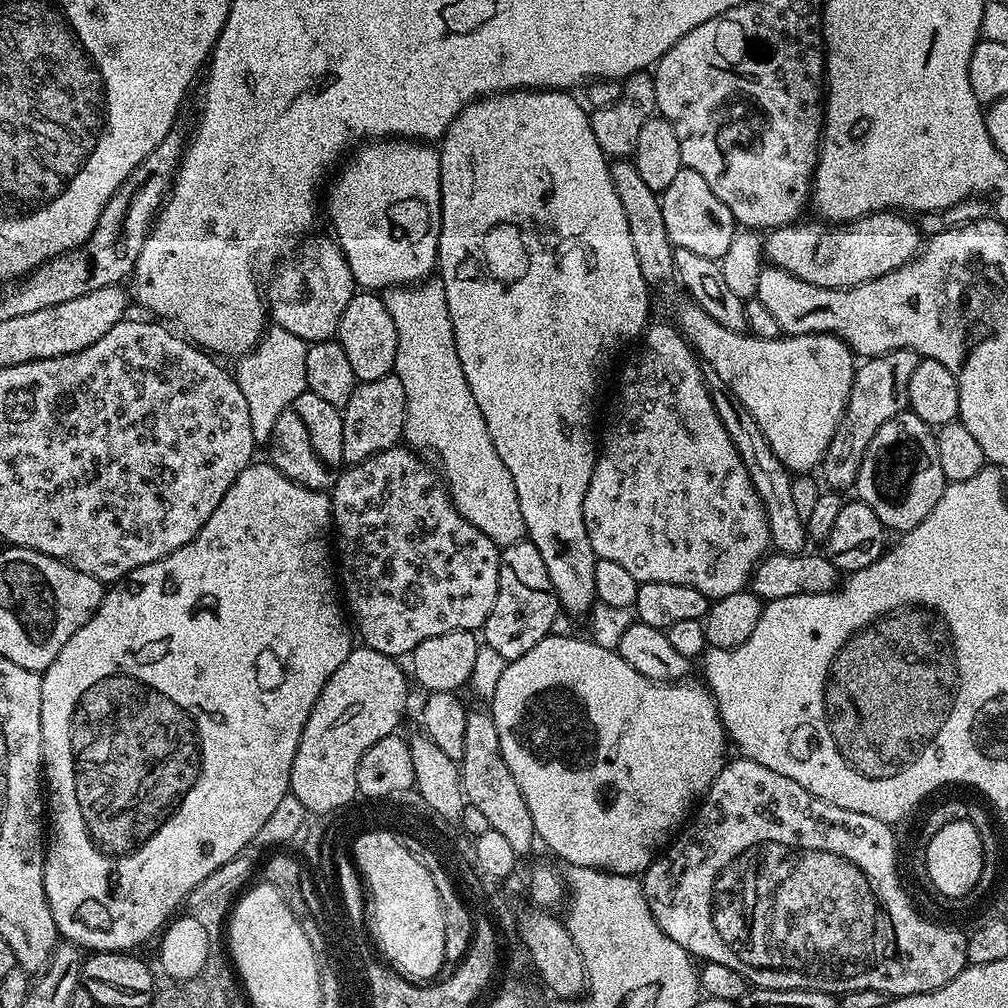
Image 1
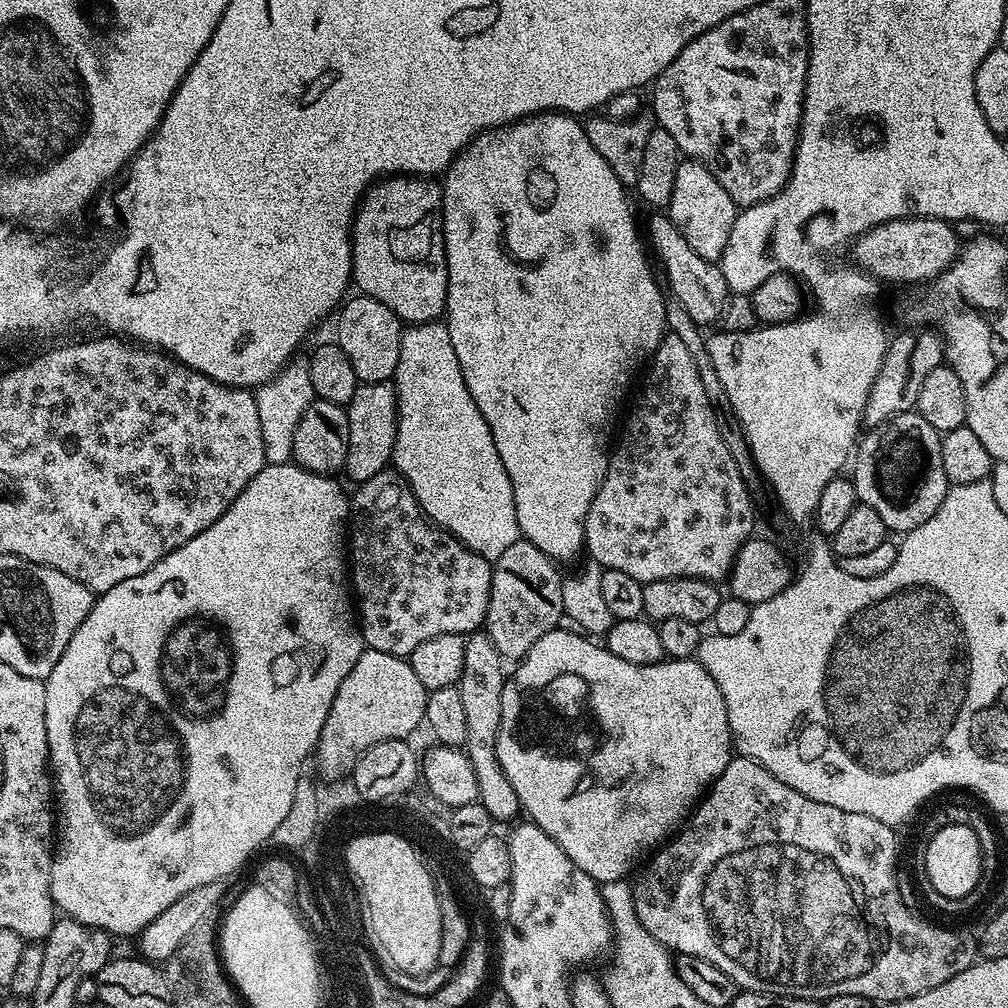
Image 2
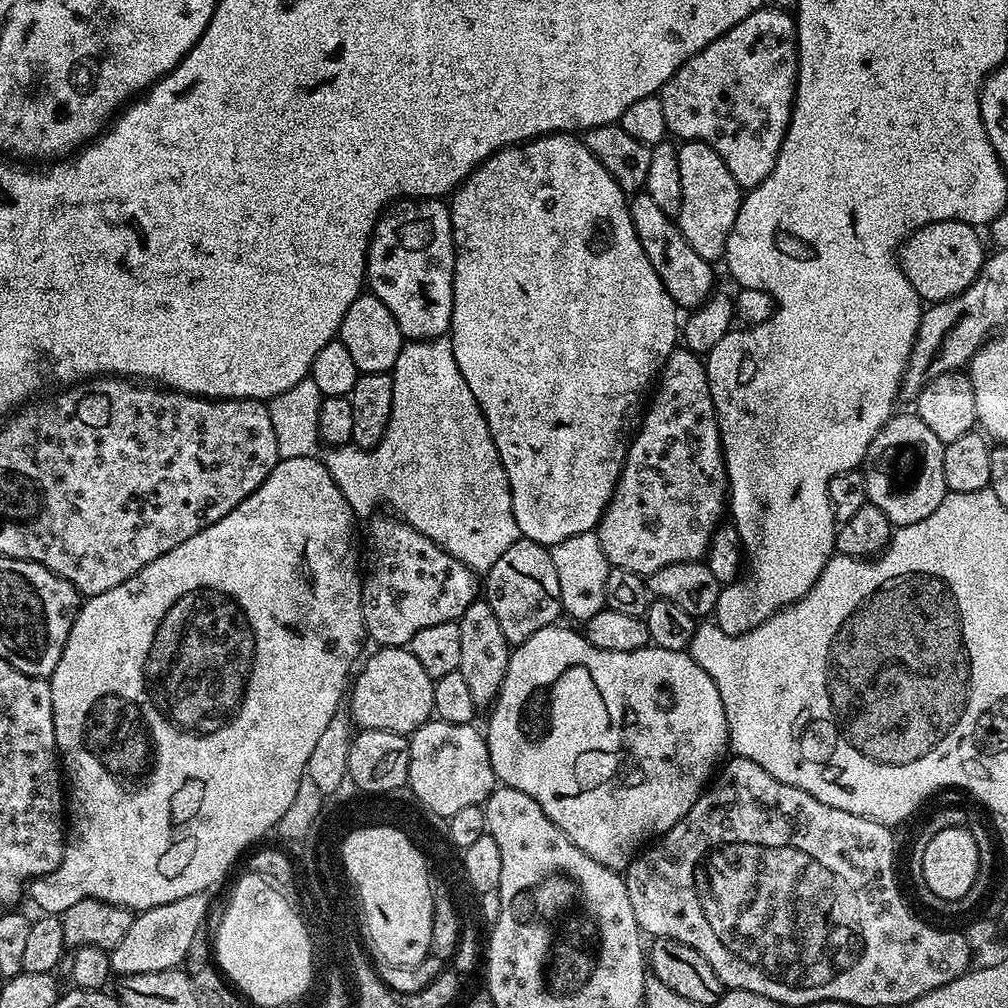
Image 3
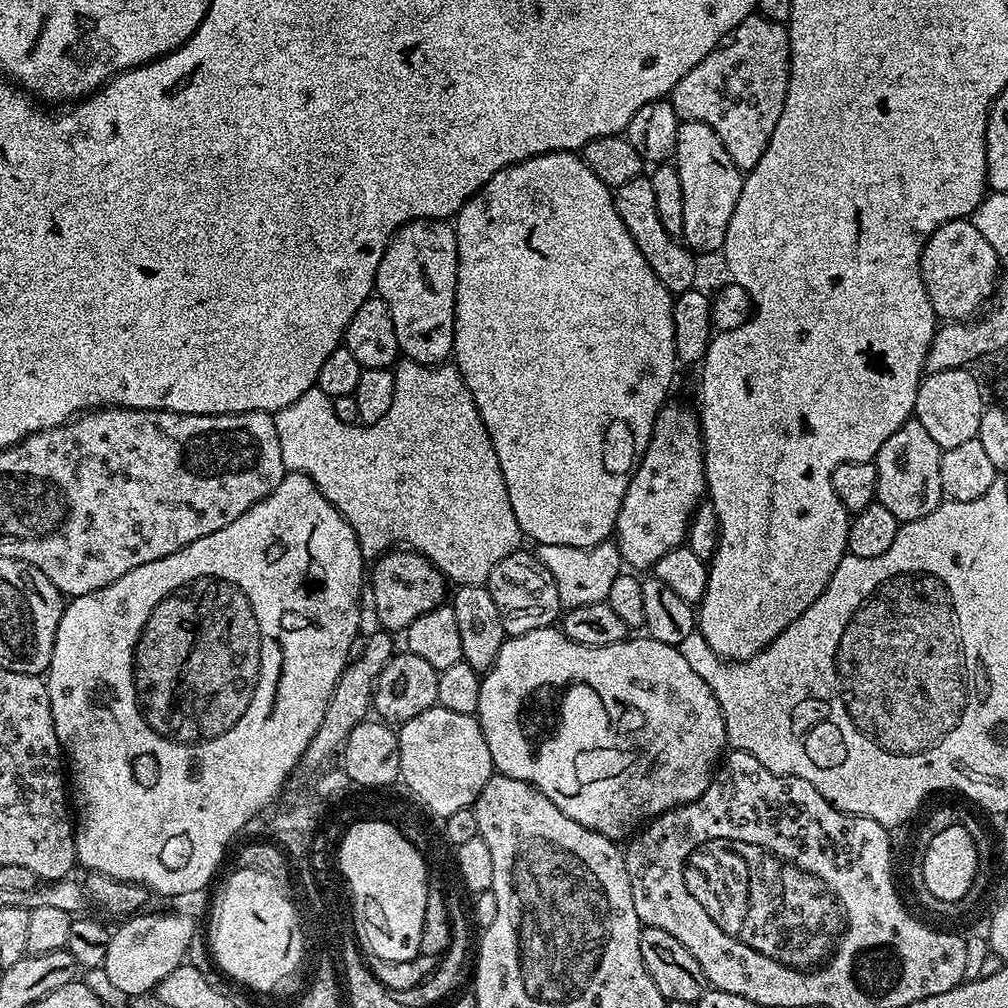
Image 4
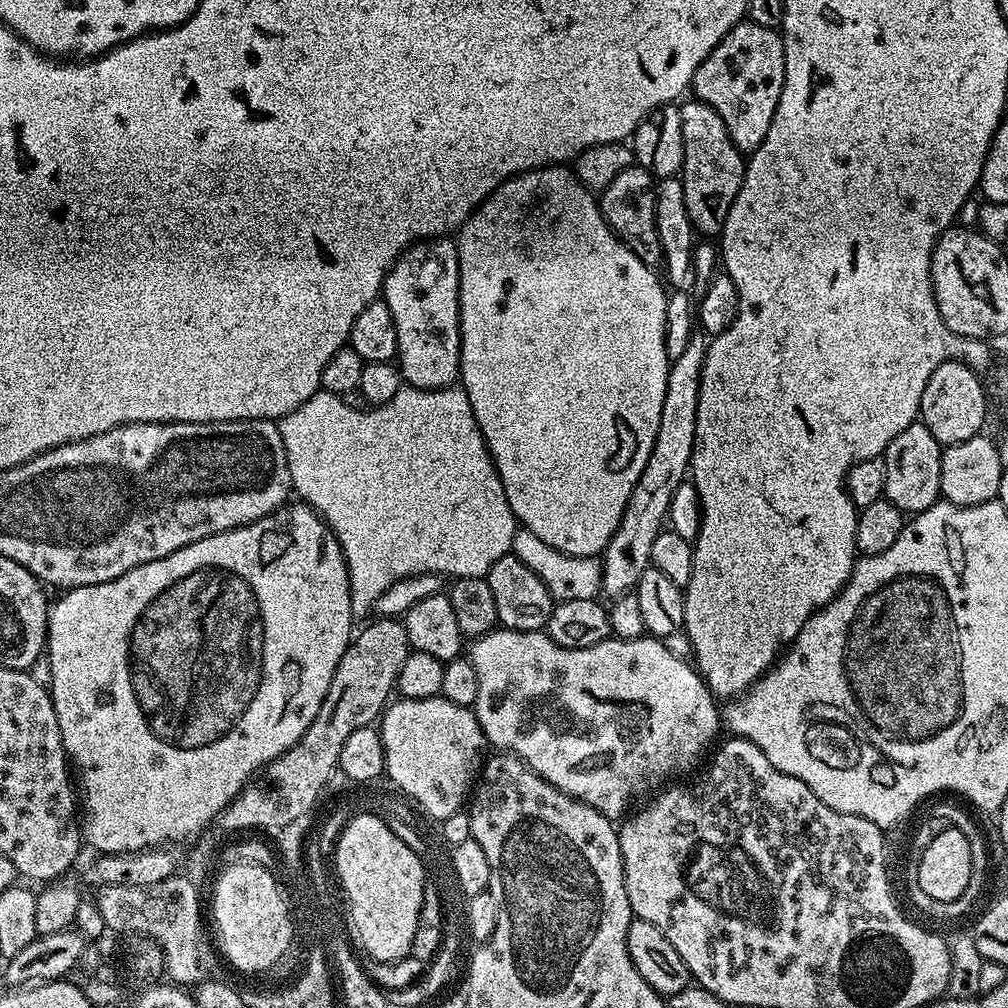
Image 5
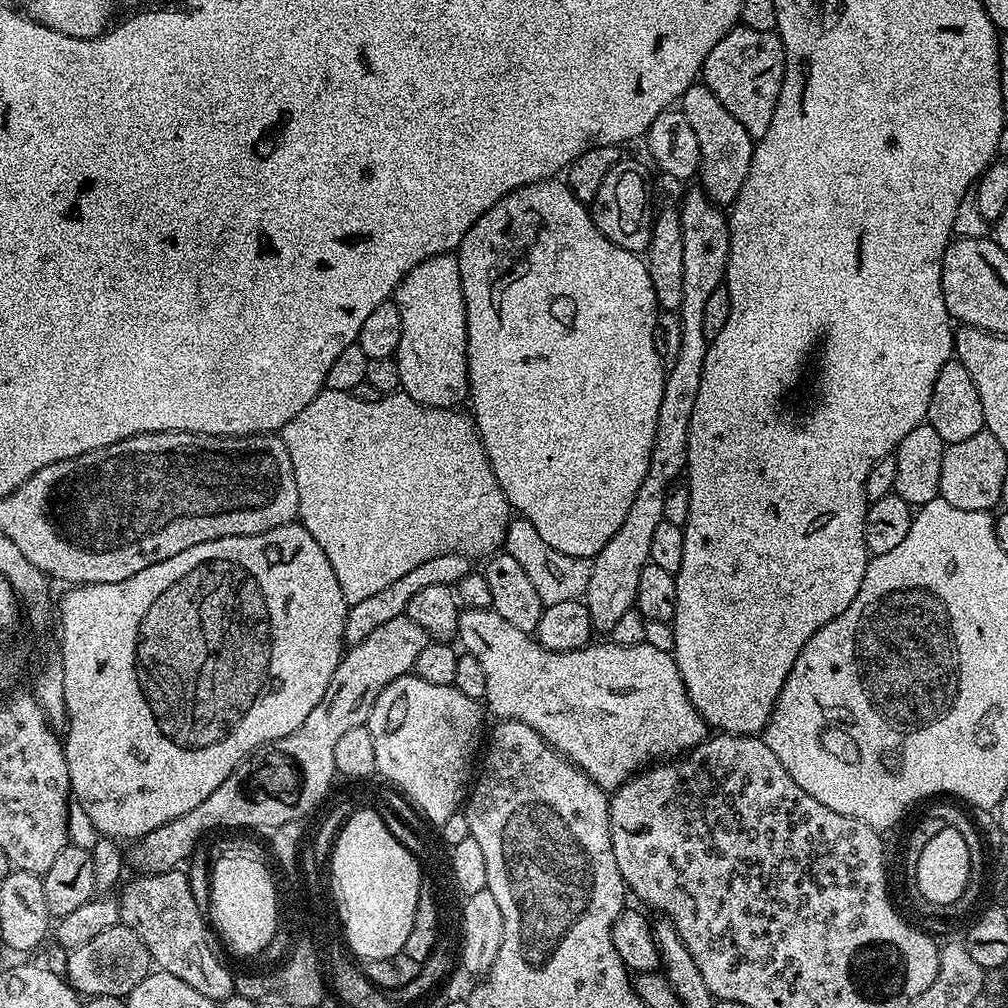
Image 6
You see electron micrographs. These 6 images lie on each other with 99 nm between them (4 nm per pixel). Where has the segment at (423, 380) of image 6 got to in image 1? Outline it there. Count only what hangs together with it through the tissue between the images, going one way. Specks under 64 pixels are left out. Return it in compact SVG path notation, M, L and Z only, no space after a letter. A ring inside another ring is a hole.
M377 138L361 143L343 164L344 169L337 174L336 181L328 192L328 216L332 219L332 228L336 231L335 239L344 251L344 257L357 285L364 290L387 290L415 286L427 281L438 264L436 255L440 237L439 151L428 142Z

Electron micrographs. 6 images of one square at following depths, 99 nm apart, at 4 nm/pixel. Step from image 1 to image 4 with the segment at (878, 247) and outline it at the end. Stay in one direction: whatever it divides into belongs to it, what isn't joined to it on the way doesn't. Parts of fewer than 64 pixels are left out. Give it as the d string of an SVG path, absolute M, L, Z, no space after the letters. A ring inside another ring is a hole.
M971 219L951 220L938 226L924 243L920 255L922 282L937 317L944 322L973 319L993 299L1000 264L1001 257L974 228Z

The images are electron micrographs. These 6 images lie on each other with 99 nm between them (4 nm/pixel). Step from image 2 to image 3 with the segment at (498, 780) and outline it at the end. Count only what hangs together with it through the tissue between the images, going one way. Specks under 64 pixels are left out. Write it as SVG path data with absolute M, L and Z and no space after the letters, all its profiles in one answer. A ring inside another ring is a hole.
M478 598L466 608L458 621L461 657L457 672L462 674L469 693L478 708L489 707L500 692L500 686L505 680L506 666L509 665L511 647L485 599Z

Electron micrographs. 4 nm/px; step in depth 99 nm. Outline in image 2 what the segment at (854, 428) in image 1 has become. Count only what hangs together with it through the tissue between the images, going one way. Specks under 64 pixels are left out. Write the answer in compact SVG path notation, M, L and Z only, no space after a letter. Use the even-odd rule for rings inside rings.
M912 331L916 332L904 332L901 336L891 337L888 353L878 370L878 378L874 378L874 386L866 402L865 425L884 424L898 414L913 411L918 402L918 390L922 390L922 382L926 382L926 374L945 363L944 342L935 331Z

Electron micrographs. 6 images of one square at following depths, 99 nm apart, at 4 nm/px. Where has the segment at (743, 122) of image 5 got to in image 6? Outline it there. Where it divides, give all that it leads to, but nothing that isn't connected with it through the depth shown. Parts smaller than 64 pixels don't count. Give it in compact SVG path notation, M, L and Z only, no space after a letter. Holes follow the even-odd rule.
M743 26L731 28L726 33L722 42L718 42L714 50L710 50L710 54L704 59L702 69L702 82L712 91L714 98L718 98L718 102L722 102L722 106L726 106L726 110L730 110L730 114L734 114L734 118L742 122L746 134L750 134L753 141L761 140L766 130L770 130L770 118L774 118L774 106L778 106L778 94L782 90L783 77L784 43L779 36L775 32L750 30Z

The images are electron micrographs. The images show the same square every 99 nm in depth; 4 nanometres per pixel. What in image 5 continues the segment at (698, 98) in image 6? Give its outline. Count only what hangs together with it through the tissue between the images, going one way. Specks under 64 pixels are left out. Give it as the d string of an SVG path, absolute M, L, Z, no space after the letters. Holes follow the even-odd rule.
M688 99L679 105L682 114L682 139L686 141L682 169L686 210L692 227L701 237L716 238L723 233L726 214L730 214L730 206L744 181L746 160L730 138L726 122L718 118L715 110L701 100Z

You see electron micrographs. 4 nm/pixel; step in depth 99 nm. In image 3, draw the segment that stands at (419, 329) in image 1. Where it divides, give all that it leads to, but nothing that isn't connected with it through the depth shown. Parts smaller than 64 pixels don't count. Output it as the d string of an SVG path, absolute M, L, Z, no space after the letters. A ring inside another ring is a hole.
M440 336L437 340L413 340L405 343L403 350L398 354L398 362L394 362L391 370L392 385L394 386L394 402L390 410L390 422L386 426L386 434L372 448L357 448L355 444L349 442L339 446L332 446L327 449L328 453L322 456L326 470L330 470L330 478L342 490L342 498L352 507L353 513L357 517L368 518L385 504L385 509L391 510L399 519L404 520L414 530L426 534L442 550L446 550L458 562L465 564L470 571L477 574L486 574L514 546L516 540L521 539L518 530L518 522L514 522L514 506L512 505L512 495L510 494L510 482L506 478L506 470L502 466L502 458L498 454L498 446L494 446L494 438L488 429L486 418L470 391L470 386L466 386L466 378L462 378L462 370L458 370L458 362L454 362L454 350L452 341L448 336Z

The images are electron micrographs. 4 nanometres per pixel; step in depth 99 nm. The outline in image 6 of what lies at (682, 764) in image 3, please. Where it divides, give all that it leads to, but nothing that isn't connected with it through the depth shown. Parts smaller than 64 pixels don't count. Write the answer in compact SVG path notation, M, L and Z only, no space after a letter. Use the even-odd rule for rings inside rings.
M465 607L458 618L456 636L458 637L458 641L460 640L461 645L459 644L459 647L463 649L463 651L469 652L474 658L478 658L478 662L482 666L482 671L486 674L486 694L484 695L484 700L486 701L487 711L491 713L491 715L493 712L496 718L500 720L517 720L533 728L547 744L552 745L552 747L567 758L575 768L581 768L599 788L605 790L620 788L641 770L657 762L679 757L681 754L695 748L696 745L701 744L709 735L710 725L700 717L700 711L696 709L694 702L690 700L690 694L682 682L682 674L678 670L676 660L672 657L671 652L663 652L646 643L635 644L634 646L618 646L611 642L605 642L605 644L592 642L589 643L586 648L570 650L569 652L546 650L537 642L535 635L518 630L518 626L506 622L506 618L502 618L502 614L493 612L491 607Z

